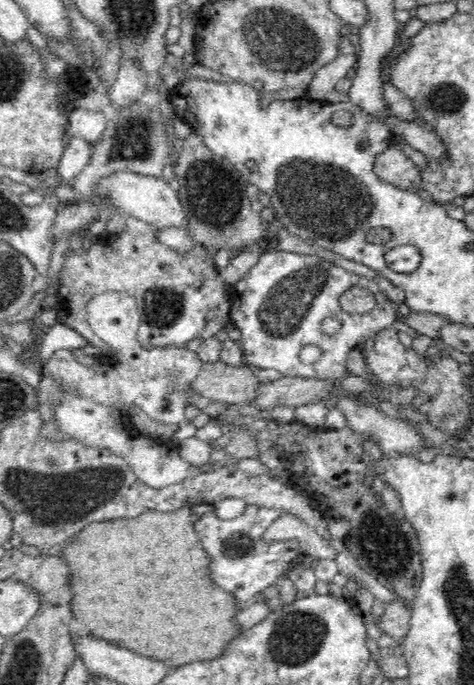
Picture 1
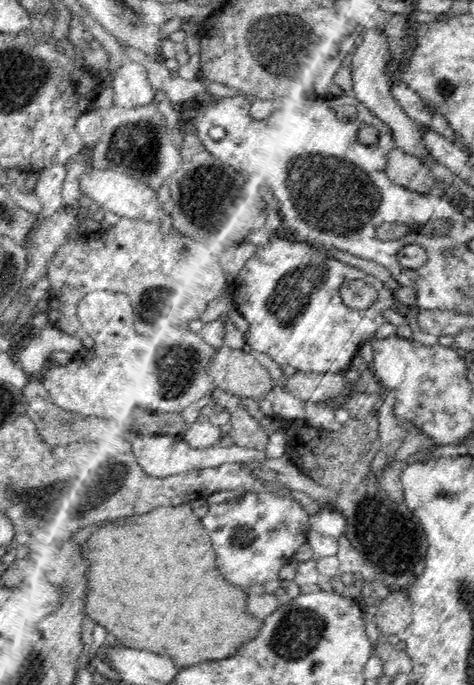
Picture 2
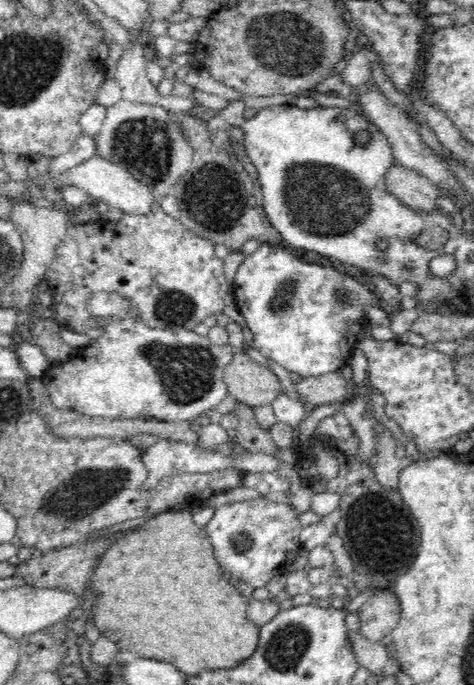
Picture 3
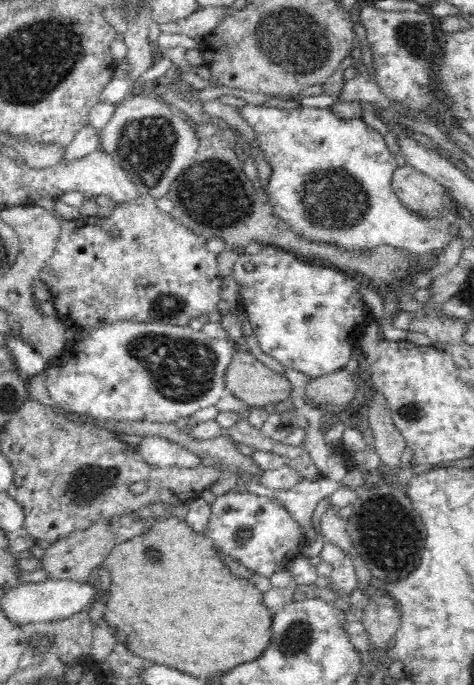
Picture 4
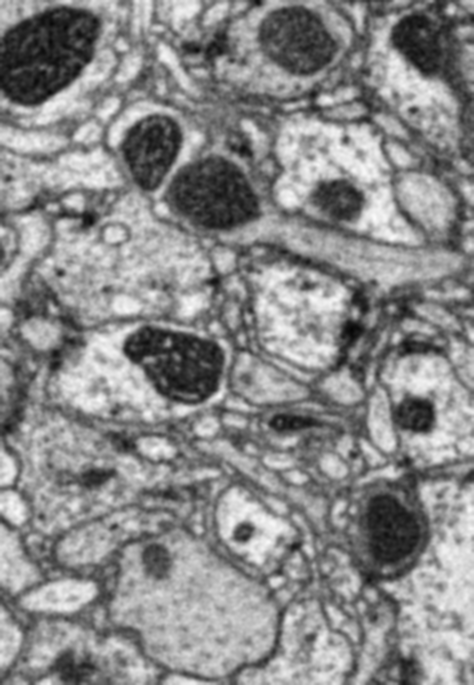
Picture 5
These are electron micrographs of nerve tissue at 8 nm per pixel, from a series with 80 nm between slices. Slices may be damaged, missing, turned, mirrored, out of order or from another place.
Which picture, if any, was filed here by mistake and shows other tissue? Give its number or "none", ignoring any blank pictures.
none

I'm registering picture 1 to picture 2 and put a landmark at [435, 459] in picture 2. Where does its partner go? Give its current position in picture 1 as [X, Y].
[437, 461]

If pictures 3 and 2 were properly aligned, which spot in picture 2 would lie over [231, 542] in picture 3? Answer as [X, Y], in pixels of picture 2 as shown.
[232, 534]

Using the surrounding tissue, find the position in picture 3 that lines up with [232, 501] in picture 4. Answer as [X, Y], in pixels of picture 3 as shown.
[235, 504]

